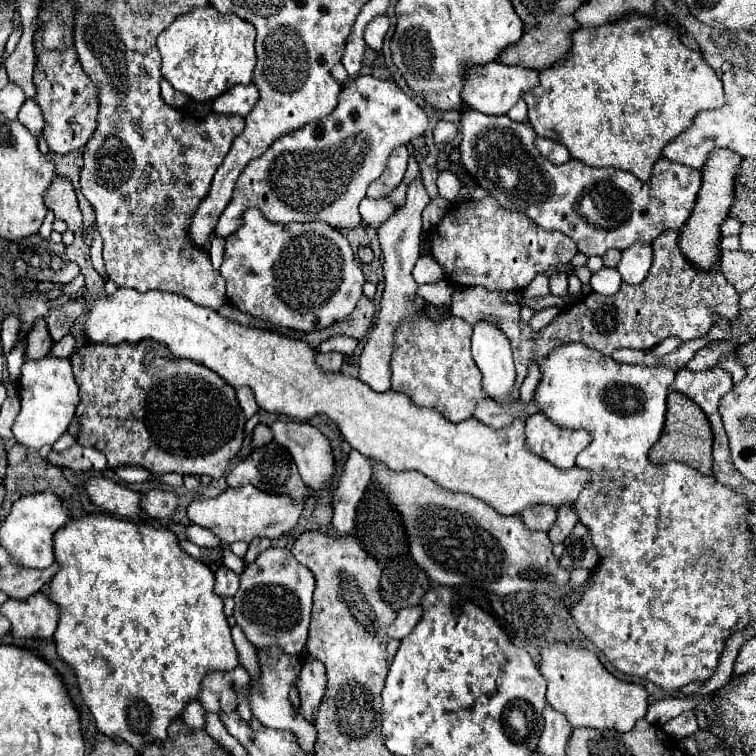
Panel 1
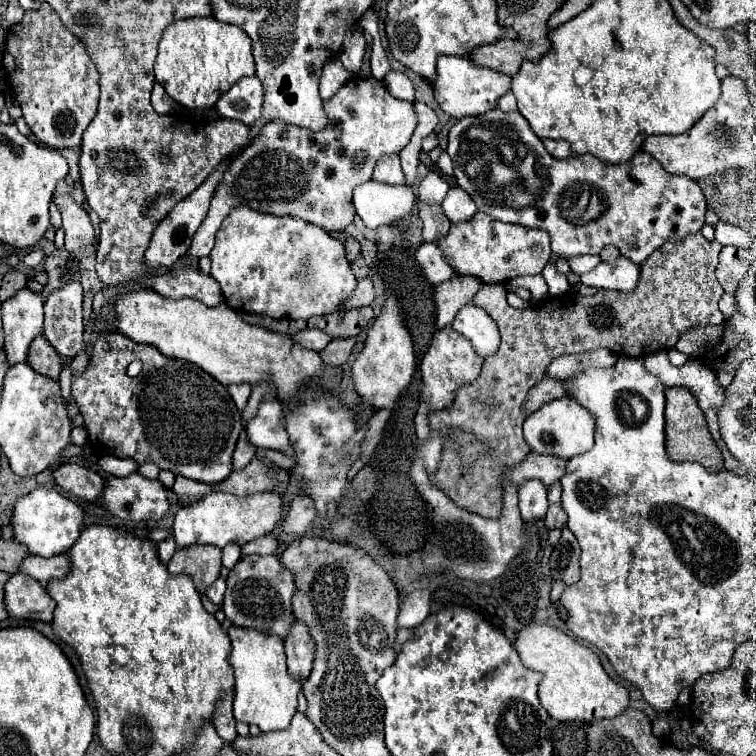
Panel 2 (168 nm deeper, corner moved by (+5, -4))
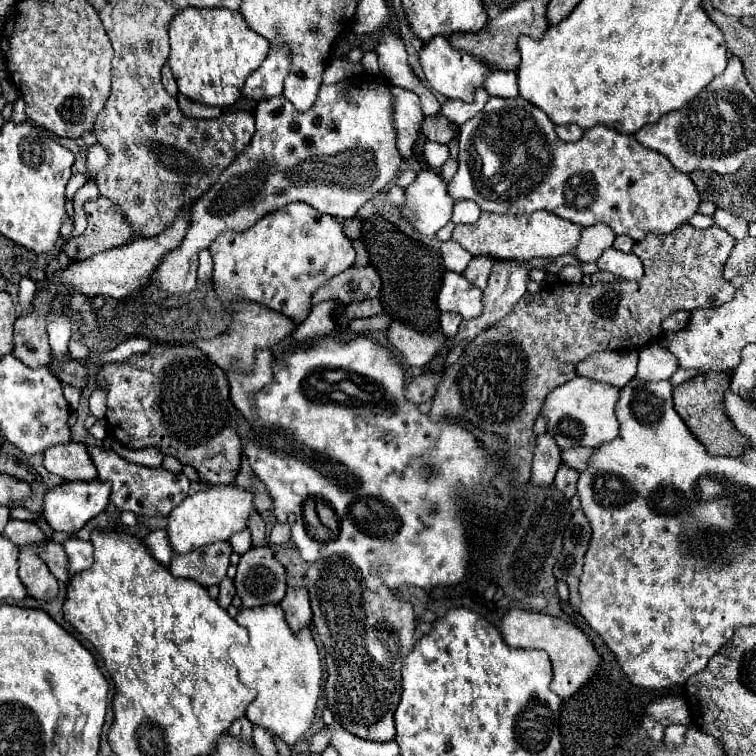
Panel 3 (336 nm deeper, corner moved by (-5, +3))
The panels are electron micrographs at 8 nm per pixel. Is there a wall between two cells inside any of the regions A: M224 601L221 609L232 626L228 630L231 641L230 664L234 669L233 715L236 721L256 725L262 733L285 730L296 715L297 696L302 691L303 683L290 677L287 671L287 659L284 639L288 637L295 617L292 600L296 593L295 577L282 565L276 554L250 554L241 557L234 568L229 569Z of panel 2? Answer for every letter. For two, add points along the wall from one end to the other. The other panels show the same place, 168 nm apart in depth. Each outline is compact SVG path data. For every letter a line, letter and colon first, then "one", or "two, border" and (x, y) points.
A: two, border (232, 625), (253, 628), (267, 634), (275, 634), (283, 639)

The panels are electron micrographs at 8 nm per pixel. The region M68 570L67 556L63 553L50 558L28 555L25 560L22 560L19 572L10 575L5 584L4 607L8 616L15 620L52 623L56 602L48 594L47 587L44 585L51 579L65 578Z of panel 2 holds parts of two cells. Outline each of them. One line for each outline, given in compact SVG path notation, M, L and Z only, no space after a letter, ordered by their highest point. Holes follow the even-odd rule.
M62 553L50 558L28 555L22 560L19 572L45 585L51 579L65 578L68 570L67 556Z
M18 572L5 584L4 607L12 619L52 623L56 602L42 583Z

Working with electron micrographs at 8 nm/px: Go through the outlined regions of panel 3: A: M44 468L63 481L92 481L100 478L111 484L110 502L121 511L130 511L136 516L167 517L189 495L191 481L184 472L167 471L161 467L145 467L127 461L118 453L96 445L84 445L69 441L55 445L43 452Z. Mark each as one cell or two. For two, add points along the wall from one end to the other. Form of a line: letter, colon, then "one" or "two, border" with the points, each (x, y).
A: two, border (87, 445), (87, 453), (96, 469), (98, 477)

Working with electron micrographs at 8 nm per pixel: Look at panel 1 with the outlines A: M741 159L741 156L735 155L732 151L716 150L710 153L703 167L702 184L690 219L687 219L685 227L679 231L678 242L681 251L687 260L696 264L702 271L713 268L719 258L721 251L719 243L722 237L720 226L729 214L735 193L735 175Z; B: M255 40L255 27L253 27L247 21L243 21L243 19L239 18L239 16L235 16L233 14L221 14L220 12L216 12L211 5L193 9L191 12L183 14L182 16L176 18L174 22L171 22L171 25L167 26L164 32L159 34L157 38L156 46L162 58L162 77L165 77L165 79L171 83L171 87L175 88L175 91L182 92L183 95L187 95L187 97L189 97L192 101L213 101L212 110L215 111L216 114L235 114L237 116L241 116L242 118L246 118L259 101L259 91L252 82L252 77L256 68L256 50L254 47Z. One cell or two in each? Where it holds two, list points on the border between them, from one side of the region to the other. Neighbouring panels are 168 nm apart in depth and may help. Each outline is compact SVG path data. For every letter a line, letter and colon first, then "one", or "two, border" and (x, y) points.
A: one
B: two, border (251, 82), (232, 85), (213, 101)

